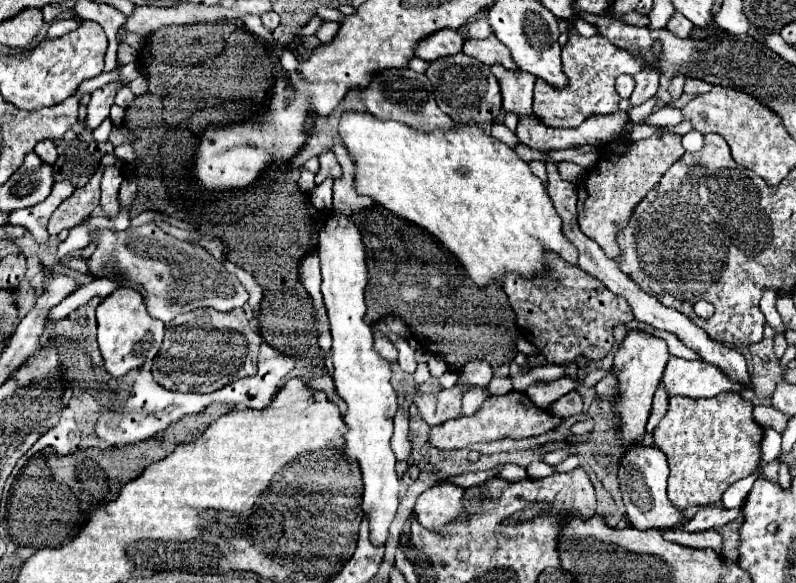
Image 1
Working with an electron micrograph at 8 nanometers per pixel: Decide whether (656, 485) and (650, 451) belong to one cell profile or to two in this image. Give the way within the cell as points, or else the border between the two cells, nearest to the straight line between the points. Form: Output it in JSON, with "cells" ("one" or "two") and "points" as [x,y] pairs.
{"cells":"one","points":[[657,482]]}

